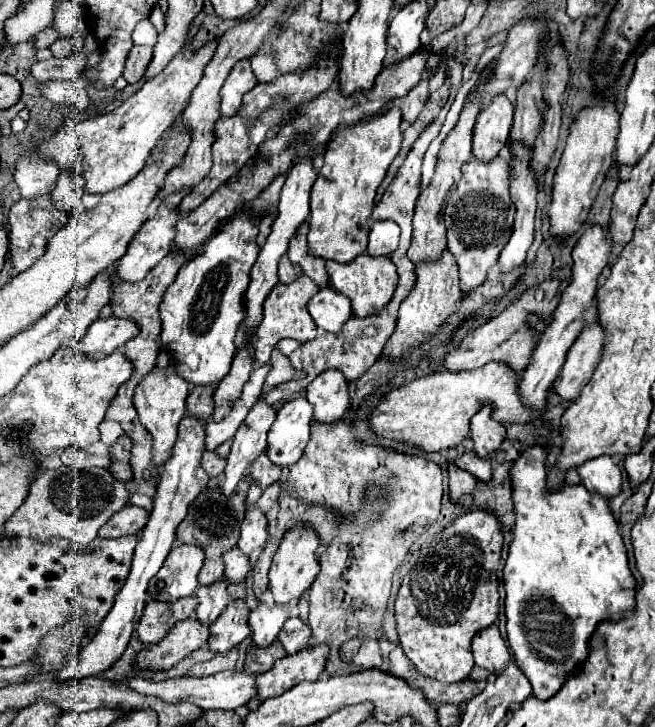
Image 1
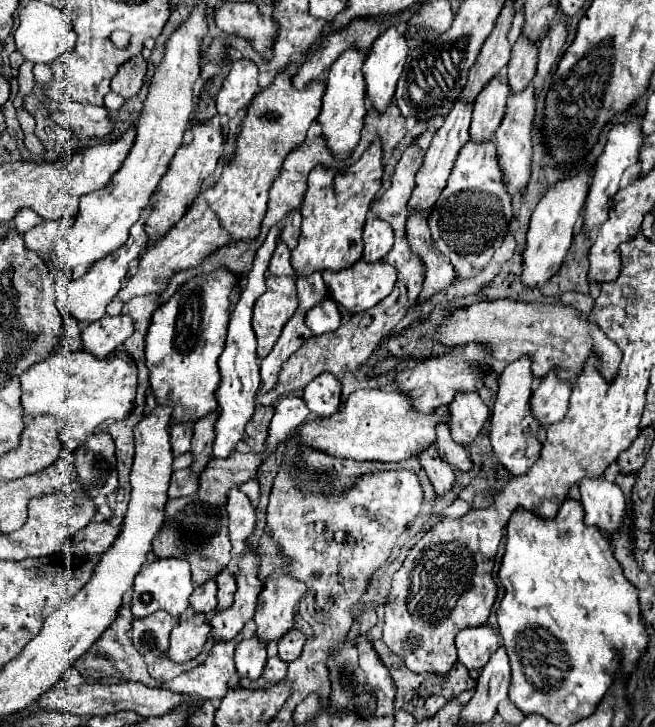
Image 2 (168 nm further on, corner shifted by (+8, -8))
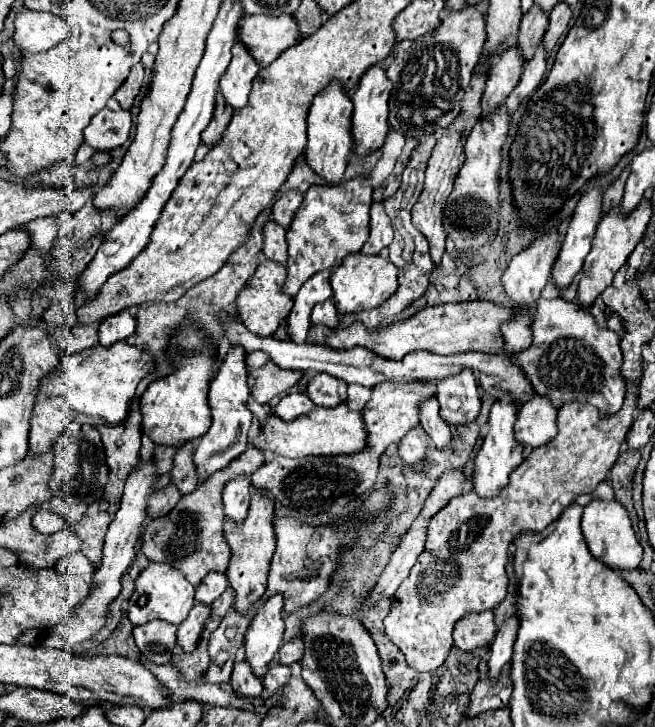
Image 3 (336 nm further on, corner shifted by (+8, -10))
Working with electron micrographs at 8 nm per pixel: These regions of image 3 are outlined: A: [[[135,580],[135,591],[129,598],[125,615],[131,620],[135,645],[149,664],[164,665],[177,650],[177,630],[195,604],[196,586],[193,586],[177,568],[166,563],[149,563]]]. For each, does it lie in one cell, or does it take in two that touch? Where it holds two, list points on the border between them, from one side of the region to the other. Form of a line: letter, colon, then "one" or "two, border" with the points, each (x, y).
A: two, border (134, 626), (158, 618), (177, 627)

